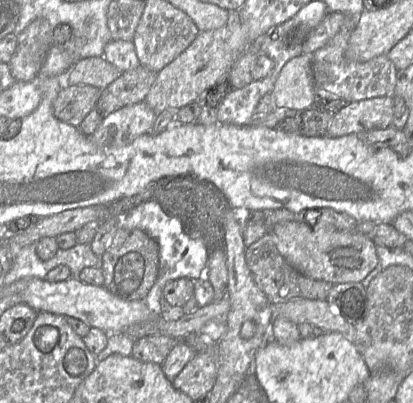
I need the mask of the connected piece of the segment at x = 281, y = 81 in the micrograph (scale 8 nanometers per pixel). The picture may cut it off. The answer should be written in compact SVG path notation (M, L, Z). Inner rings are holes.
M311 54L290 59L282 68L270 93L277 108L305 111L313 107L317 93Z

